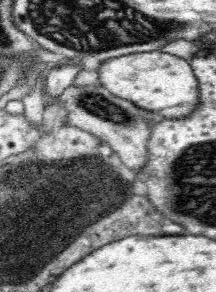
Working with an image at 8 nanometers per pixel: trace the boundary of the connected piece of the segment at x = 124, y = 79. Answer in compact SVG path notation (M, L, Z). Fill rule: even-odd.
M158 51L112 57L100 61L98 66L100 86L116 97L122 98L146 111L165 117L180 119L196 111L198 107L198 79L192 64L170 53Z

